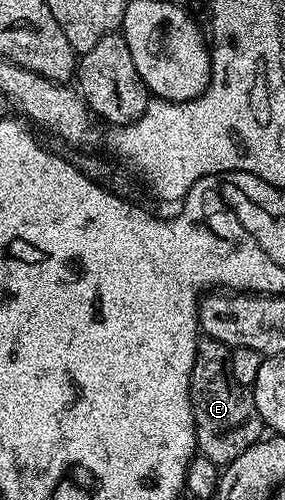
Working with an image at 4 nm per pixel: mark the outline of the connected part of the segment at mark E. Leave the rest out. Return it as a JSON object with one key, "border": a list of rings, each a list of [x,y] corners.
{"border":[[[202,336],[195,347],[195,363],[189,376],[189,394],[193,408],[193,422],[197,436],[197,453],[211,459],[219,467],[229,465],[247,447],[262,440],[266,432],[265,421],[255,407],[252,388],[241,385],[231,375],[229,366],[230,346],[222,341]]]}

